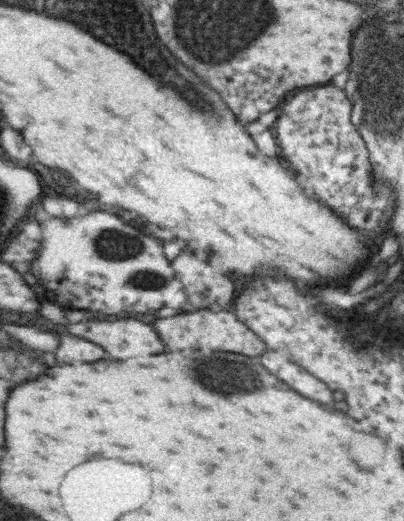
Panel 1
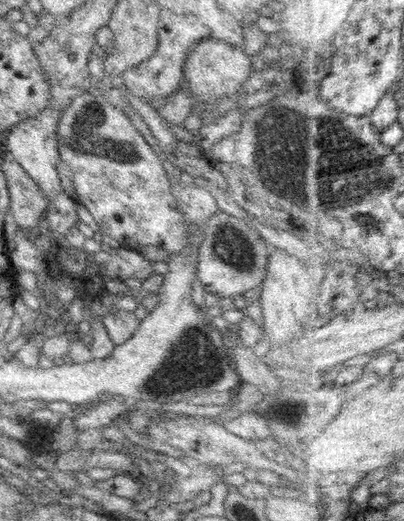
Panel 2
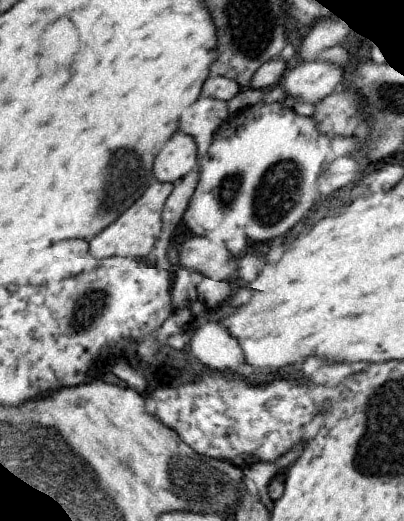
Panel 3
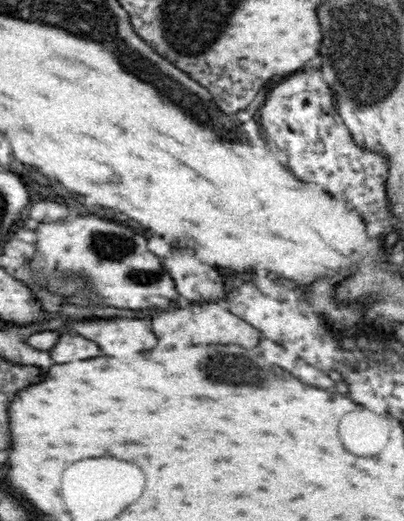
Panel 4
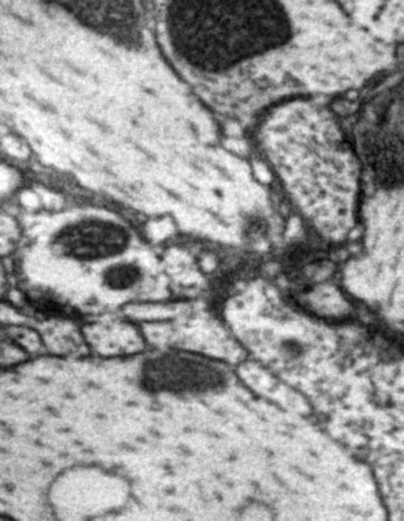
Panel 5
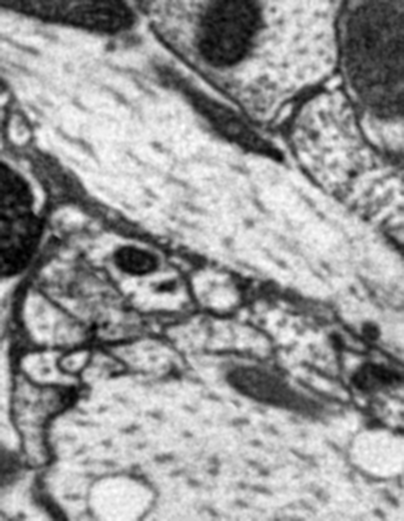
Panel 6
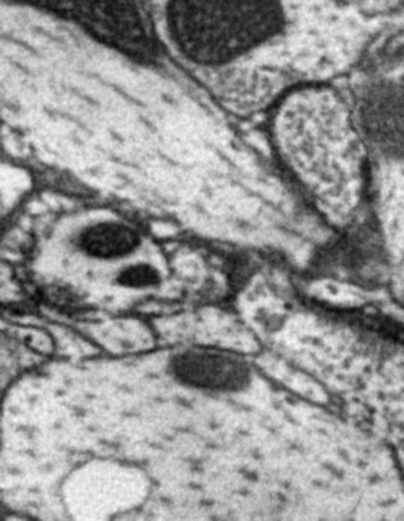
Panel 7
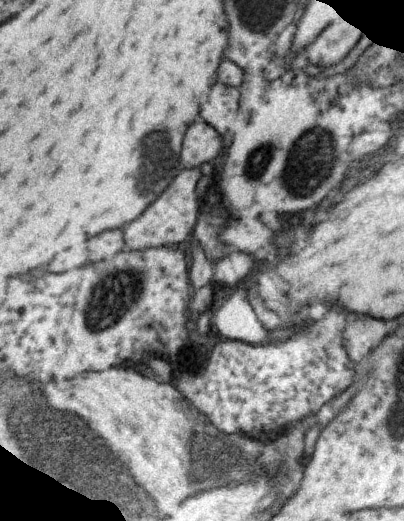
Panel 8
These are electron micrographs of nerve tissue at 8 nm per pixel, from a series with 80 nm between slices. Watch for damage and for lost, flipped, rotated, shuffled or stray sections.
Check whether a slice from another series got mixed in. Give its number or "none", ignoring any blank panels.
2

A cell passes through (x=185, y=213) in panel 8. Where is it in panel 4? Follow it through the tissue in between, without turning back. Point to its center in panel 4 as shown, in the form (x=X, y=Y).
(x=199, y=325)

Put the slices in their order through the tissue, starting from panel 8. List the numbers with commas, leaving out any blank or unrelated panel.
8, 3, 5, 7, 1, 4, 6

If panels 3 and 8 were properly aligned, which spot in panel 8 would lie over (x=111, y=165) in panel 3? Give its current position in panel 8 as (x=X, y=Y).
(x=135, y=156)

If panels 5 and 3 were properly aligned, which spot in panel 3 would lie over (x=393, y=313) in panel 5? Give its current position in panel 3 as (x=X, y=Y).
(x=64, y=412)

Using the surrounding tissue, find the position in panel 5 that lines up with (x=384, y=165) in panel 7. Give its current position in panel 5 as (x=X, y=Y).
(x=381, y=180)

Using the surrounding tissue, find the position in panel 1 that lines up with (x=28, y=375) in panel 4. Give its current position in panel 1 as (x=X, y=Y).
(x=35, y=375)

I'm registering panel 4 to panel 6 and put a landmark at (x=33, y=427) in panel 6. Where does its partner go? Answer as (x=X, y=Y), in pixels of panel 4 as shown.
(x=7, y=410)

